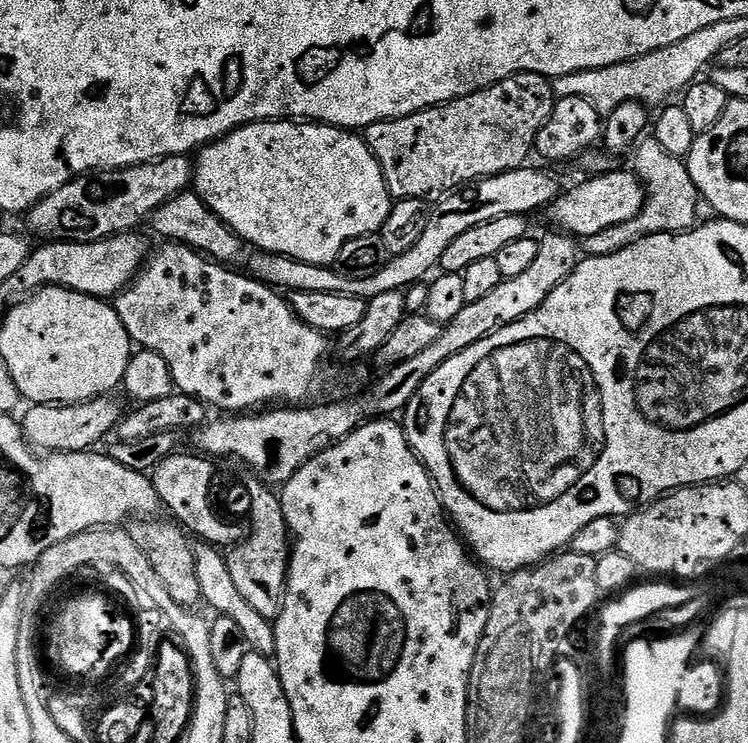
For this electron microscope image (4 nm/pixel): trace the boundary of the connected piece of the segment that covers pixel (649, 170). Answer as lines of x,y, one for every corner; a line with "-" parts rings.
653,150
637,158
634,171
640,177
646,193
640,213
622,226
607,228
602,234
583,237
582,252
585,257
614,254
644,236
663,232
687,232
689,228
696,227
696,207
701,207
702,197
694,186
694,178
690,178
688,165
683,159
665,156
663,152

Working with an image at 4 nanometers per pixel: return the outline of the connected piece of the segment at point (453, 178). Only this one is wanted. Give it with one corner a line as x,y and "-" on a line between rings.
517,72
515,76
507,76
497,84
480,88
457,100
435,104
433,108
423,108
421,112
397,120
379,120
377,124
363,129
362,139
374,154
393,198
439,202
474,180
525,167
529,163
528,155
533,155
538,134
542,126
546,126
557,99
549,77
539,76
536,72

